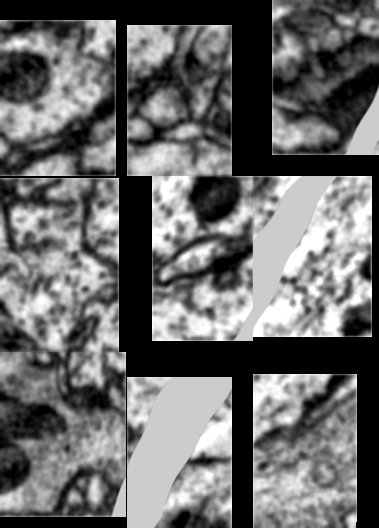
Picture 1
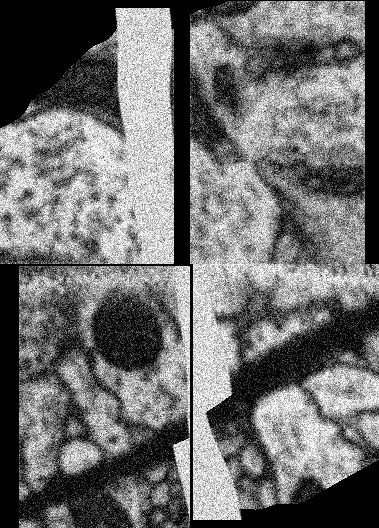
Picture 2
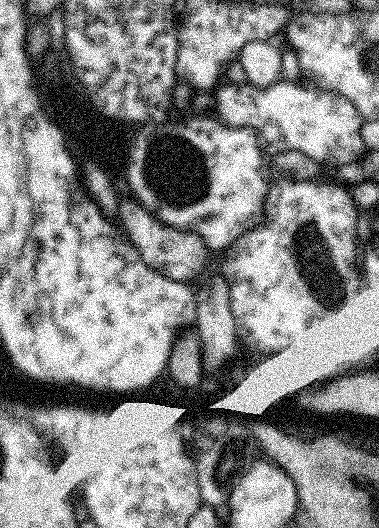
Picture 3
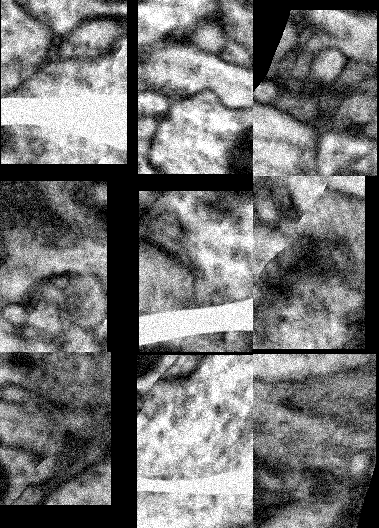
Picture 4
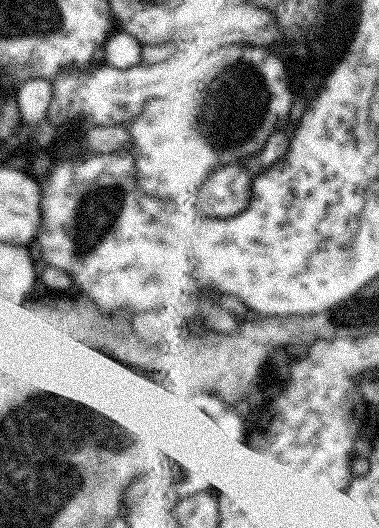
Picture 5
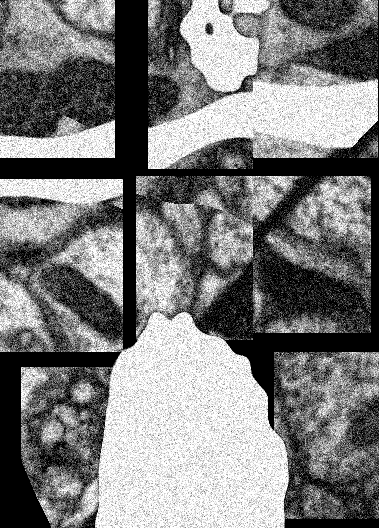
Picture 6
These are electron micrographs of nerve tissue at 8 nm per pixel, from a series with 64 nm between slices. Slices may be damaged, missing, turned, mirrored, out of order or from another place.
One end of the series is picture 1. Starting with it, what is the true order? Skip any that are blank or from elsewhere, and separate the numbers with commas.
1, 4, 5, 2, 3, 6

